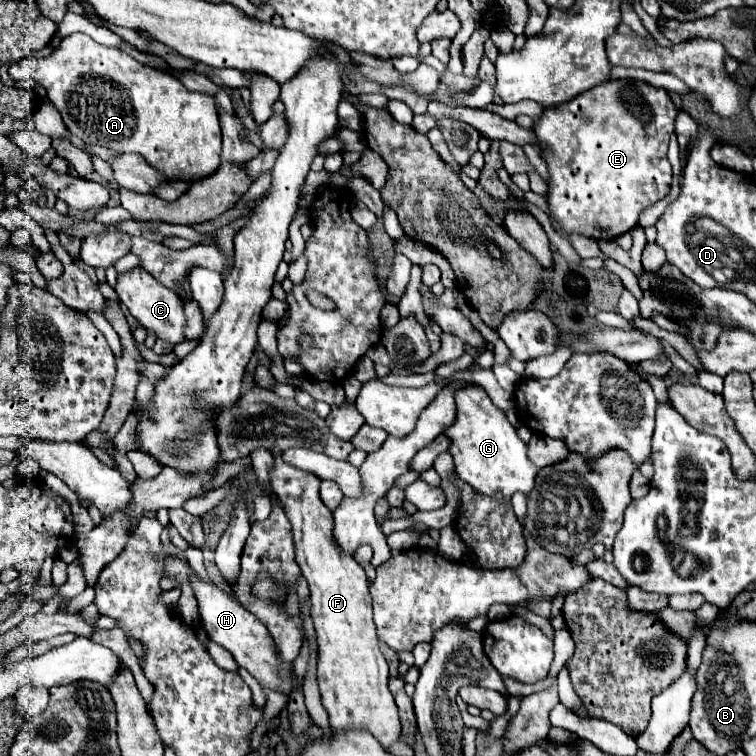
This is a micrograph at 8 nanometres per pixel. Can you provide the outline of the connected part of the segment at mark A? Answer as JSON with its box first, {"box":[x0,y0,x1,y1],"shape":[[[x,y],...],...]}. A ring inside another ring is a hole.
{"box":[9,33,221,181],"shape":[[[71,33],[63,37],[59,49],[55,49],[51,55],[41,59],[25,57],[15,61],[9,67],[9,75],[15,81],[33,79],[41,83],[51,103],[61,113],[65,127],[85,143],[123,153],[139,153],[147,159],[147,163],[157,167],[161,173],[167,173],[171,179],[193,181],[195,177],[211,175],[219,167],[221,125],[215,99],[211,95],[185,89],[185,85],[175,75],[141,65],[135,57],[117,47],[99,45],[85,33]]]}

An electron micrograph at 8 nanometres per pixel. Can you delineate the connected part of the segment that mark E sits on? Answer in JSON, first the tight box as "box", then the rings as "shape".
{"box":[533,79,679,241],"shape":[[[637,79],[607,81],[563,105],[547,107],[533,131],[539,139],[541,157],[549,169],[549,189],[545,199],[549,203],[555,231],[567,239],[577,233],[595,241],[613,241],[635,229],[639,225],[639,215],[653,203],[661,201],[671,189],[667,147],[677,113],[679,111],[667,89],[657,89]]]}

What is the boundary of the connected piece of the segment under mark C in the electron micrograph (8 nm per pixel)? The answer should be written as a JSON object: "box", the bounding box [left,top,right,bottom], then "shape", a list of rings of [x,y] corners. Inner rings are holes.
{"box":[115,267,185,347],"shape":[[[135,267],[133,271],[119,275],[117,277],[117,287],[115,287],[121,303],[129,309],[129,313],[151,333],[155,333],[157,339],[169,343],[171,347],[179,345],[185,337],[185,313],[183,313],[183,301],[177,293],[173,293],[171,289],[159,285],[159,281],[155,281],[155,277],[151,277],[151,273],[147,273],[145,269]]]}

